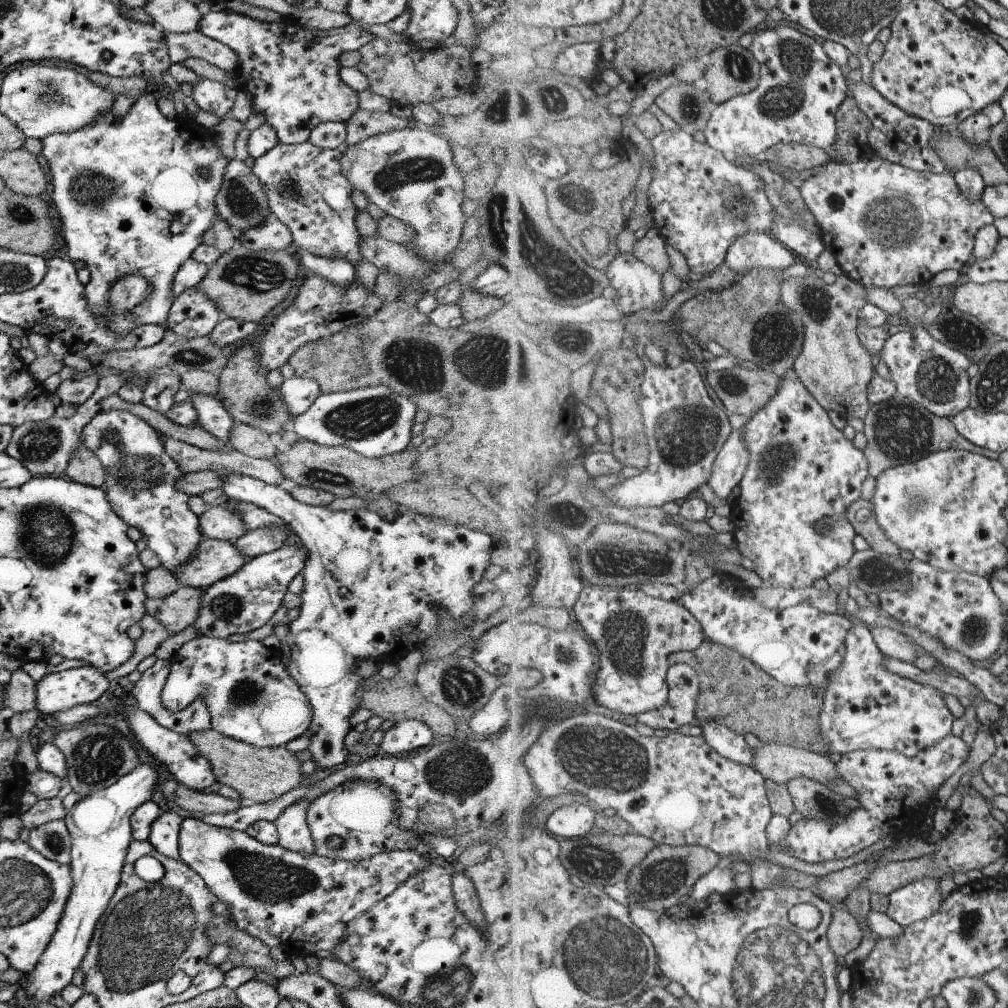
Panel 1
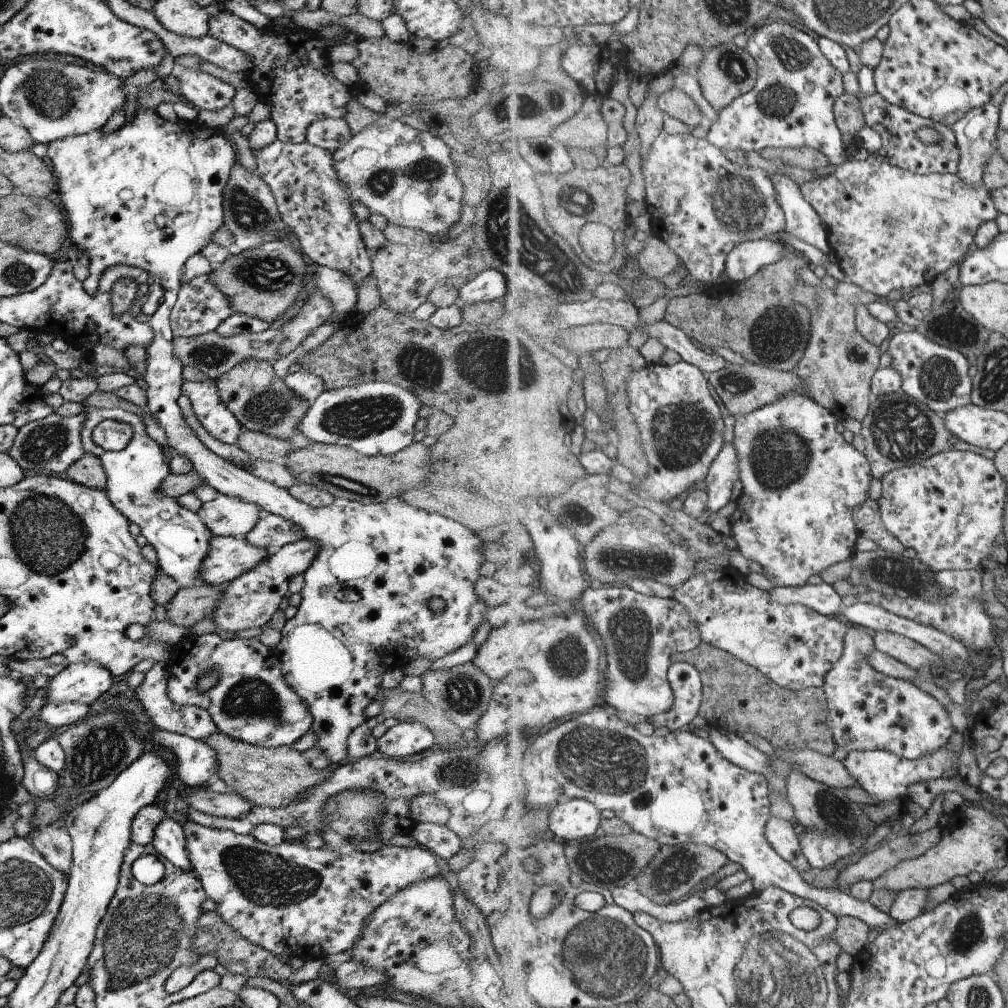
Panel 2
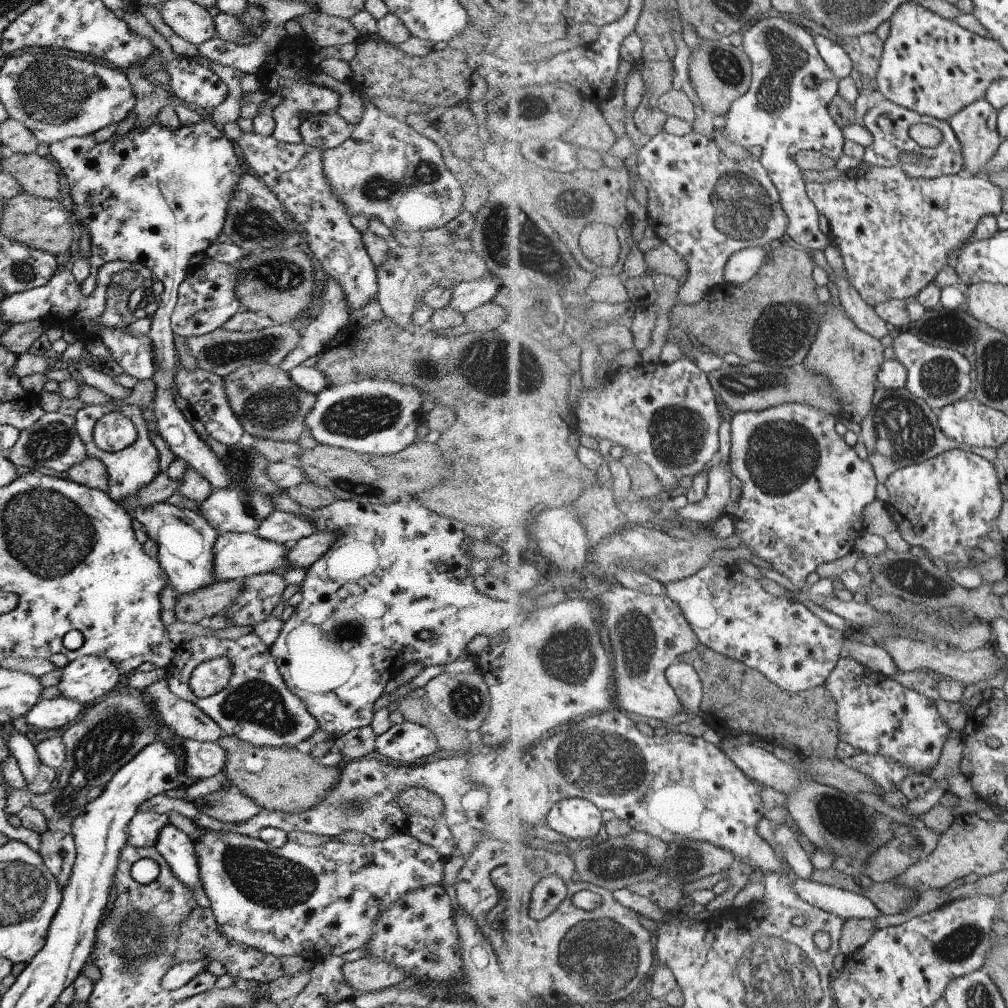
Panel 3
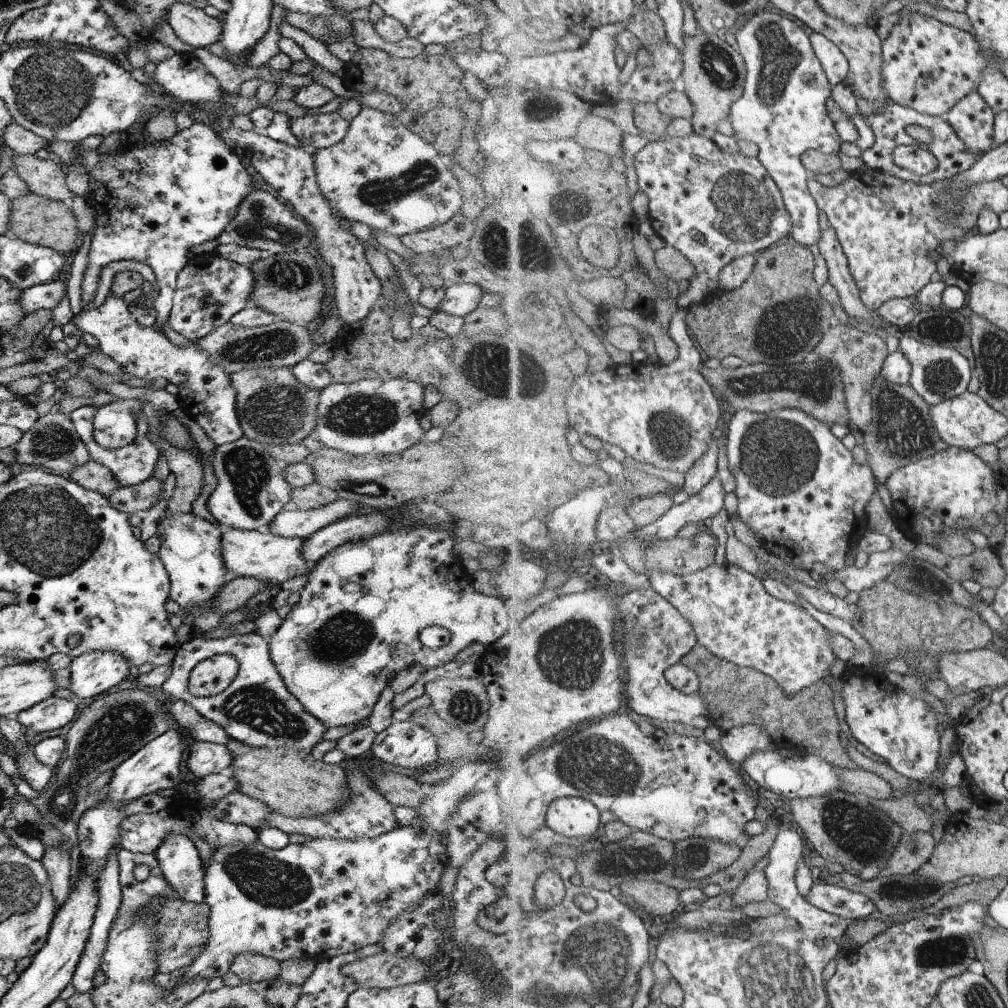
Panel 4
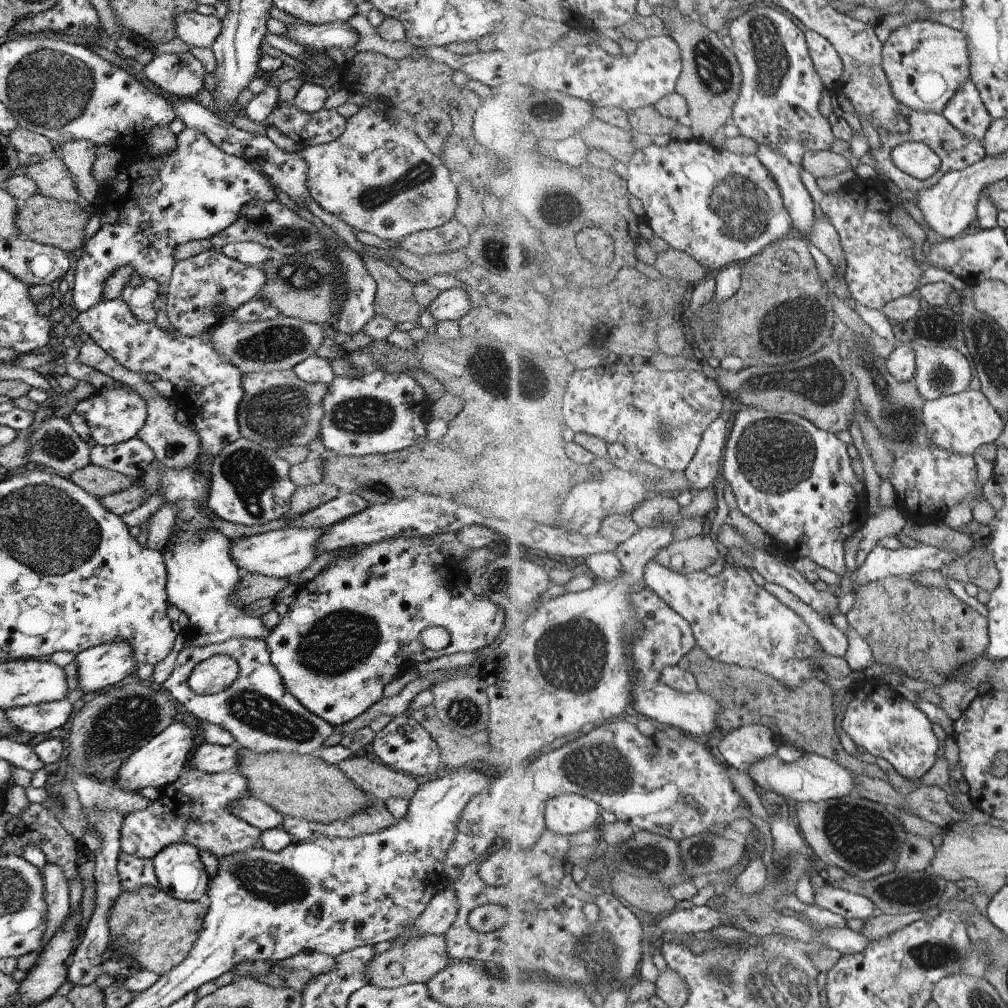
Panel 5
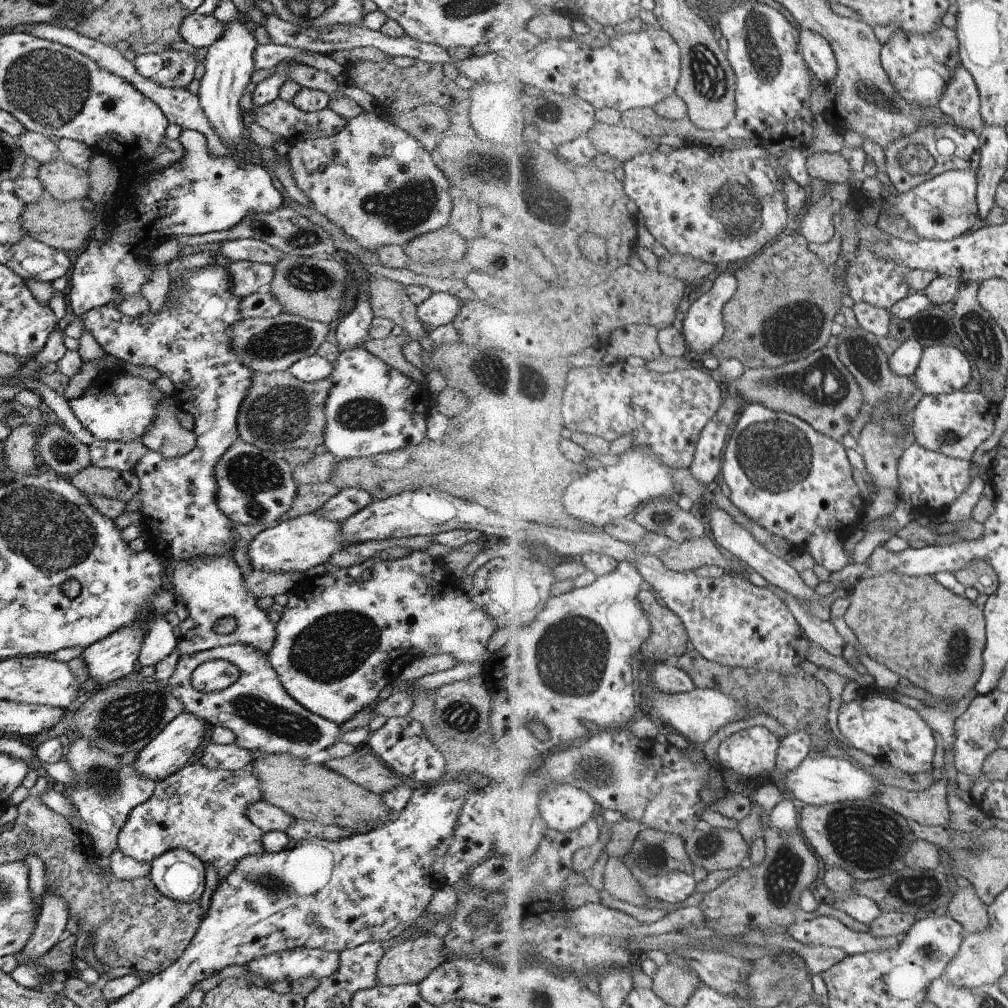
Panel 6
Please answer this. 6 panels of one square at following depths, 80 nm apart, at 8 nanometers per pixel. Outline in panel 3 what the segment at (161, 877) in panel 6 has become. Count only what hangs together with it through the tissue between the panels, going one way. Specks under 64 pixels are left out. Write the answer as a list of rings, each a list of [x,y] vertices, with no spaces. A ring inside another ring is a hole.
[[[167,823],[160,828],[154,847],[165,859],[177,880],[192,892],[197,906],[209,907],[210,902],[199,880],[196,856],[189,837],[171,823]]]

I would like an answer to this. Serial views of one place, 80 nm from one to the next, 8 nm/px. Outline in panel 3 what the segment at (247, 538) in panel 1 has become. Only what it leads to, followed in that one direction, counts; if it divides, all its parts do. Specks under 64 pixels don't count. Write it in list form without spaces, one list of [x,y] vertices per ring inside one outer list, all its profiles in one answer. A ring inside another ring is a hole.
[[[273,510],[258,522],[252,535],[266,541],[290,545],[313,532],[314,525],[310,519]]]

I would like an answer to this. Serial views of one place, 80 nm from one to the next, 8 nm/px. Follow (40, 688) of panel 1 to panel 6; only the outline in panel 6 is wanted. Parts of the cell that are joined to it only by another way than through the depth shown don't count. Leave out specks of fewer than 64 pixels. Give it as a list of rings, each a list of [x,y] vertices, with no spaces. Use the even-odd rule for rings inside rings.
[[[135,620],[117,631],[112,631],[105,638],[85,647],[80,653],[89,678],[96,682],[96,687],[104,687],[127,676],[138,660],[144,627]]]

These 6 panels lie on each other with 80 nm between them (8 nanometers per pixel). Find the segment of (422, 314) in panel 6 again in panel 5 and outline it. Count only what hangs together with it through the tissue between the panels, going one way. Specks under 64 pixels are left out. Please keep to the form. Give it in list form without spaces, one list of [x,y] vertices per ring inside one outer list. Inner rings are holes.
[[[453,287],[440,291],[425,310],[431,313],[435,321],[457,321],[463,314],[467,314],[470,308],[471,301],[465,290]]]

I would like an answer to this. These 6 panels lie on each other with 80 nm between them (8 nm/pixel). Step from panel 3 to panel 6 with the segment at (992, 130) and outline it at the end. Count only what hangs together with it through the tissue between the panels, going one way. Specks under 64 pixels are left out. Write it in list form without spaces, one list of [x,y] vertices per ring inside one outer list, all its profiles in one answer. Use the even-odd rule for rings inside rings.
[[[959,60],[937,110],[953,118],[959,127],[980,132],[986,125],[981,109],[982,100],[976,80]]]

